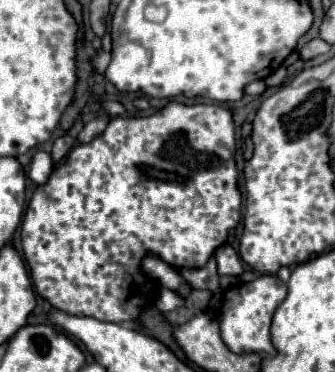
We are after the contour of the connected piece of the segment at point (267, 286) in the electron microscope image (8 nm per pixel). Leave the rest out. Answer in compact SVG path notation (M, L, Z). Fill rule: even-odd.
M260 276L254 282L246 282L240 286L234 286L234 290L228 290L228 302L226 294L222 300L222 308L218 310L218 320L220 320L220 334L224 344L236 352L260 352L274 356L276 350L270 342L270 322L272 314L278 308L278 304L286 298L286 284L278 276Z

